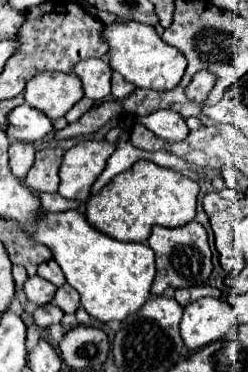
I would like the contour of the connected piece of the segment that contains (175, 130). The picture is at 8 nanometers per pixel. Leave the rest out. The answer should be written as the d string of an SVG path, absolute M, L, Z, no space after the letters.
M161 109L161 111L157 111L145 119L137 119L137 121L143 123L145 127L149 127L149 131L153 131L157 137L161 137L165 141L183 141L189 135L185 117L171 109Z

